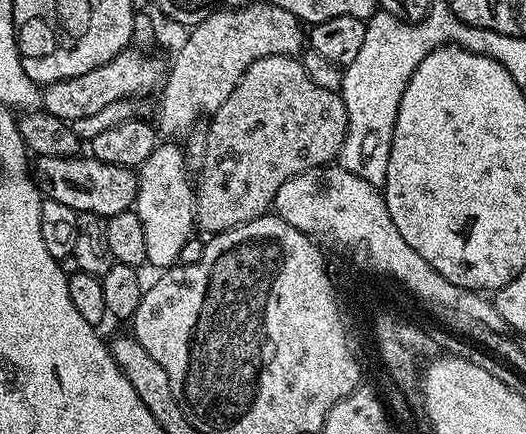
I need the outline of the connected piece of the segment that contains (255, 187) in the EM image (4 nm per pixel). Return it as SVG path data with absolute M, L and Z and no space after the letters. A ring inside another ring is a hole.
M271 55L251 63L251 67L243 71L235 91L227 95L227 103L219 106L209 121L207 160L195 181L196 228L205 232L202 234L212 235L266 216L273 209L279 187L283 187L287 179L338 160L346 131L347 107L340 92L316 85L296 56Z

